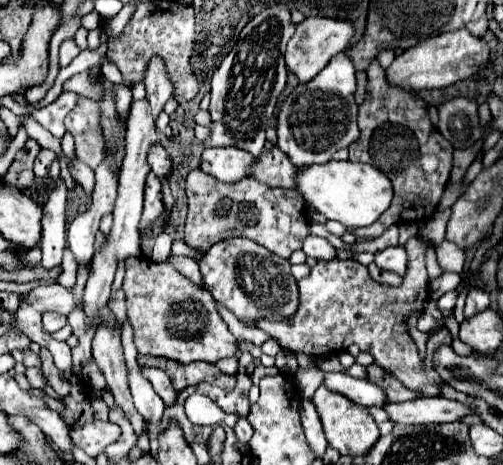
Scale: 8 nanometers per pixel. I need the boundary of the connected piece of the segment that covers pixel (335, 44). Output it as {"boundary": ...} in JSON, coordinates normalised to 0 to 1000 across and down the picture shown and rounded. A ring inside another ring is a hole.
{"boundary":[[[614,37],[598,45],[571,92],[571,110],[567,110],[571,153],[586,161],[594,178],[618,174],[654,135],[658,123],[666,123],[670,114],[694,101],[698,75],[702,75],[702,54],[690,45],[670,45],[670,41],[650,41],[650,37]]]}

